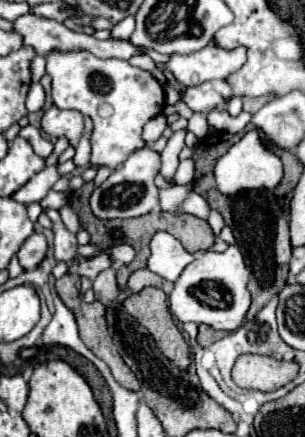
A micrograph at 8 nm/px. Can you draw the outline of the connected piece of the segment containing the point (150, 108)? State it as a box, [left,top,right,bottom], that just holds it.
[47,51,165,169]

